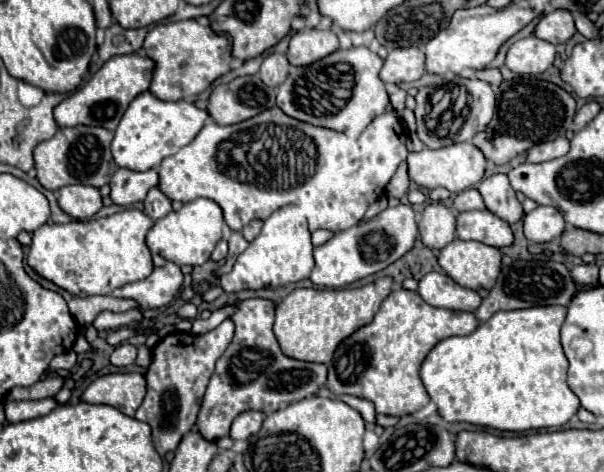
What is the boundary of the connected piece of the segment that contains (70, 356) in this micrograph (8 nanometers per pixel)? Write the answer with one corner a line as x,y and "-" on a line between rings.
65,352
61,356
55,356
49,364
49,370
71,370
77,364
77,354
75,352

